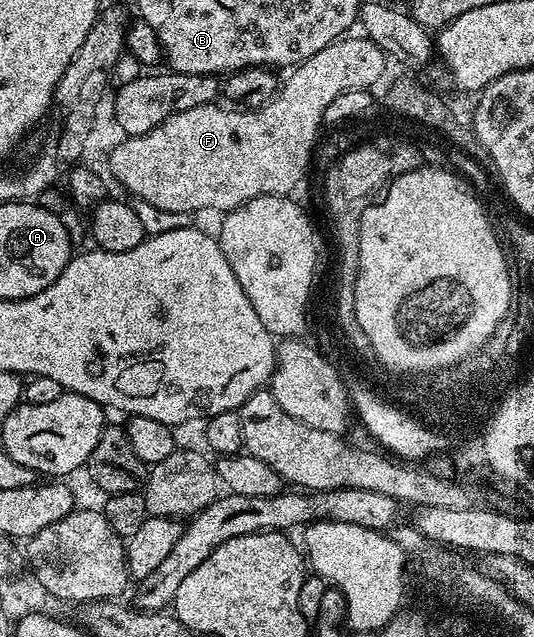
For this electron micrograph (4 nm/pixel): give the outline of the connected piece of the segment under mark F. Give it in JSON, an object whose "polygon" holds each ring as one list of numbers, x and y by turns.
{"polygon":[[355,34,347,35,345,38,339,38,336,40,333,40,328,46,324,46,324,50,320,50,320,54,312,54,312,58,308,58,303,64,297,65,289,73,291,74,290,77,287,78,287,80,283,79,280,84,280,91,271,96,269,100,266,101,264,104,259,104,257,107,255,107,253,110,246,110,250,112,237,112,234,108,221,108,221,103,215,102,212,104,205,104,204,106,196,106,192,110,184,110,183,112,177,112,176,114,172,114,169,116,169,118,164,121,163,124,160,126,156,126,152,130,148,130,148,134,140,134,139,136,126,136,125,139,123,139,123,144,118,144,115,146,114,149,110,152,110,172,112,175,115,176,116,179,119,180,120,183,123,184,124,187,127,188,128,191,131,192,131,197,137,198,139,200,143,200,144,202,152,202,152,206,156,206,160,210,172,210,173,212,188,212,191,214,199,214,198,212,202,212,205,210,205,208,215,208,216,211,218,211,218,214,225,214,230,211,231,208,239,208,244,202,248,202,252,198,256,198,257,196,285,196,287,194,293,193,293,188,297,186,298,183,302,180,302,175,306,172,306,167,310,164,310,155,314,152,314,143,318,140,318,131,322,130,324,128,324,125,322,123,322,119,324,118,324,110,328,110,329,104,332,102,332,98,336,98,336,94,344,94,348,90,352,90,353,88,364,88,369,89,371,86,370,84,374,84,377,82,378,79,381,78,382,75,386,72,386,63,388,63,388,57,385,52,382,51,381,46,378,44,373,44,371,40,366,39,365,35,357,34,358,36,354,36]]}

